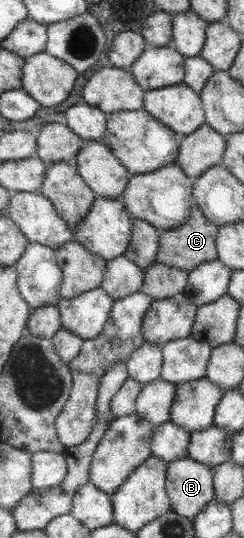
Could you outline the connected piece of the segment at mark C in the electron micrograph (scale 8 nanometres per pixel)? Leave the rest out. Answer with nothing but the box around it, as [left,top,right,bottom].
[157,204,220,272]

